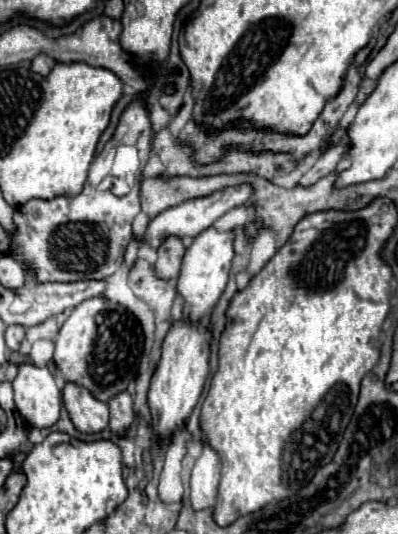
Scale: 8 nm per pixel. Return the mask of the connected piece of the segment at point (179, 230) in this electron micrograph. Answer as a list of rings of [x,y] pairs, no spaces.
[[[244,183],[244,185],[238,185],[238,187],[222,189],[222,191],[214,193],[214,195],[210,195],[210,197],[204,197],[204,199],[184,201],[184,203],[180,203],[180,205],[176,205],[176,207],[170,207],[170,209],[162,211],[160,215],[156,215],[156,217],[150,221],[150,225],[148,225],[148,229],[146,229],[146,235],[144,235],[142,239],[148,241],[152,247],[160,247],[166,237],[186,237],[186,235],[192,235],[192,237],[194,237],[194,235],[202,233],[204,229],[208,229],[218,217],[222,217],[222,215],[228,213],[230,209],[236,209],[236,207],[244,205],[244,203],[248,201],[250,193],[252,193],[250,185]]]

